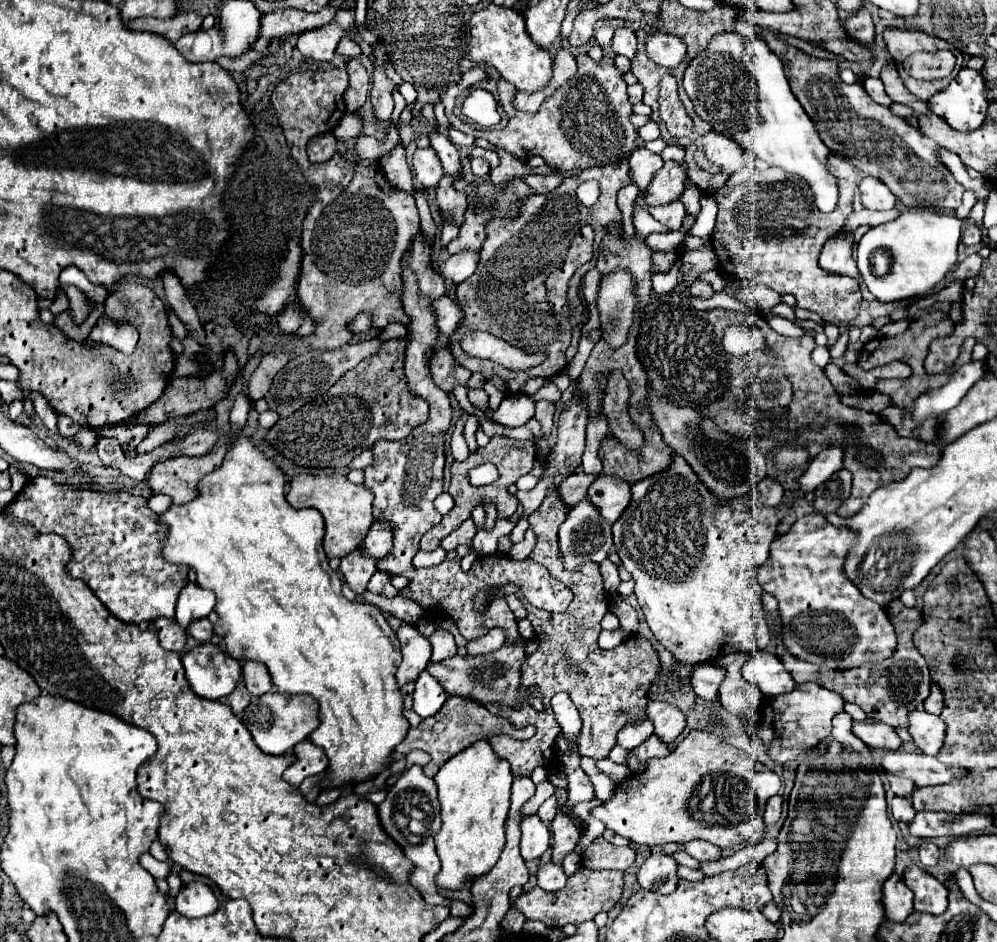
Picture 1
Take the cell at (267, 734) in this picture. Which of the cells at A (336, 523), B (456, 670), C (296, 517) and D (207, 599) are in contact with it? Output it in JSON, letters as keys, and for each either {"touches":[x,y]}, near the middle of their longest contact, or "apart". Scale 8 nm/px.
{"A":"apart","B":"apart","C":{"touches":[309,698]},"D":"apart"}

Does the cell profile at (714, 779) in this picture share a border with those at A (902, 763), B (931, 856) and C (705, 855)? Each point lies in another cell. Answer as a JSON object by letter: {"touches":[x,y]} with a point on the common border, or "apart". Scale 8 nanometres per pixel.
{"A":"apart","B":"apart","C":{"touches":[704,840]}}

